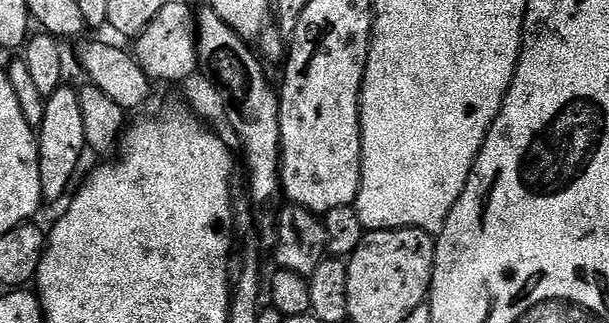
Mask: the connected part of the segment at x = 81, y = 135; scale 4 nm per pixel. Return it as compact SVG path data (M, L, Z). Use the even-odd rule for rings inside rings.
M74 85L59 86L57 92L53 92L45 99L45 116L37 128L37 141L43 201L47 204L59 201L62 203L72 189L71 181L79 170L79 161L82 160L83 154L88 153L85 120L81 117L81 100L79 91ZM67 189L69 189L68 194Z

